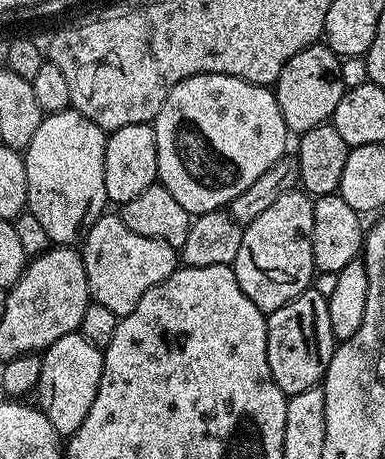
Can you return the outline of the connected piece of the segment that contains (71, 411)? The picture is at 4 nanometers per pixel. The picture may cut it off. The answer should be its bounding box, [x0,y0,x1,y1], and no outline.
[36,332,103,436]

